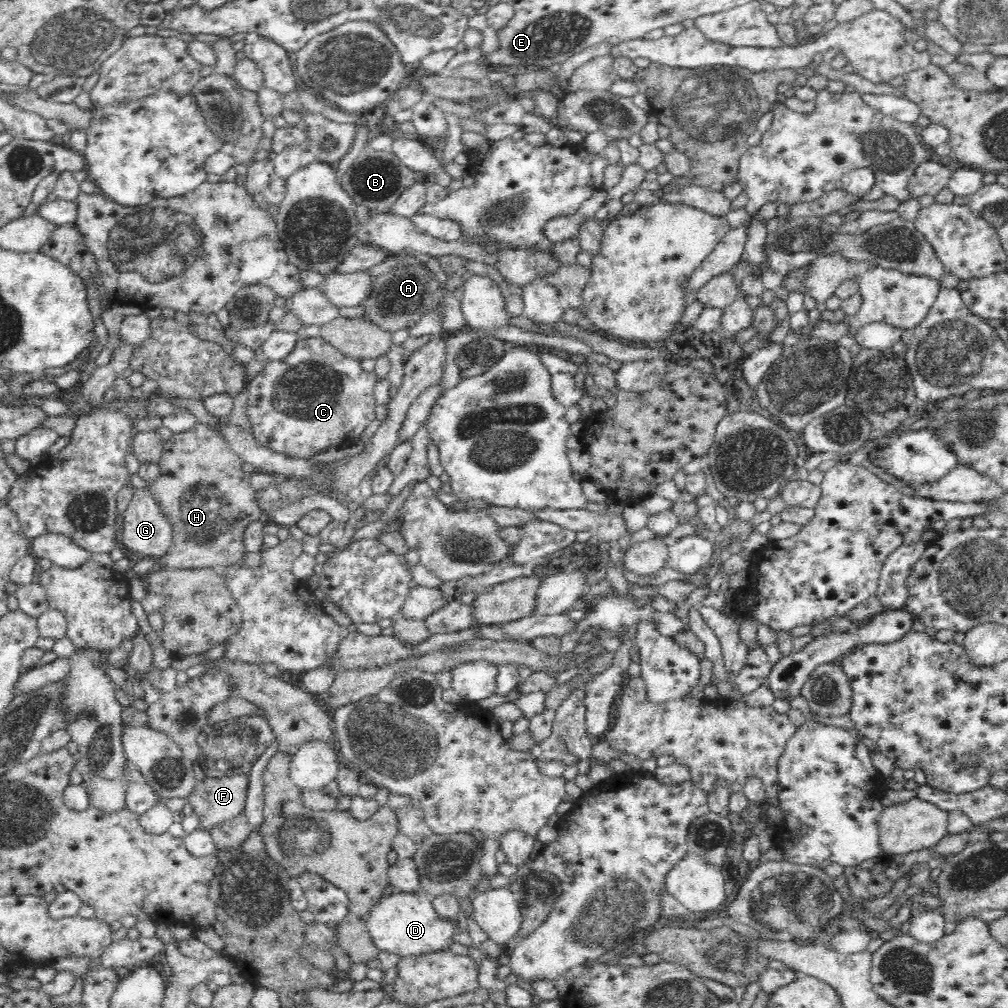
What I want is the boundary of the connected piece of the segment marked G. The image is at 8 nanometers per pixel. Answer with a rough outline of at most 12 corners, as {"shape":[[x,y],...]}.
{"shape":[[135,489],[124,514],[128,553],[170,552],[170,522],[149,489]]}

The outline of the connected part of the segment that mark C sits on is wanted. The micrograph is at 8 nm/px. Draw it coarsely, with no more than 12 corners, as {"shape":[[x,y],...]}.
{"shape":[[321,336],[248,384],[260,446],[311,459],[375,419],[375,372]]}

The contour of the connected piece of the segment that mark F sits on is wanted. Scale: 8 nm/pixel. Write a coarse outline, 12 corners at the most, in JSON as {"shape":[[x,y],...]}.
{"shape":[[203,768],[208,776],[189,801],[200,827],[245,808],[249,774]]}

